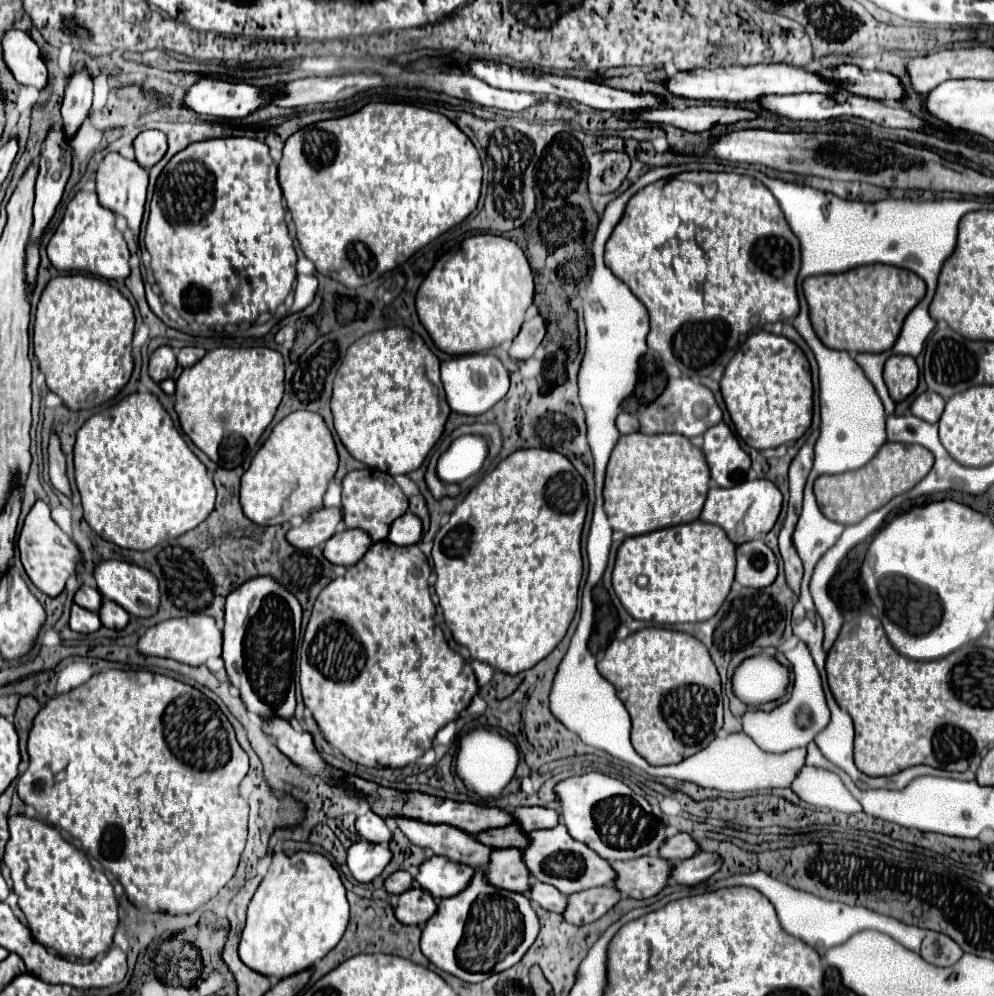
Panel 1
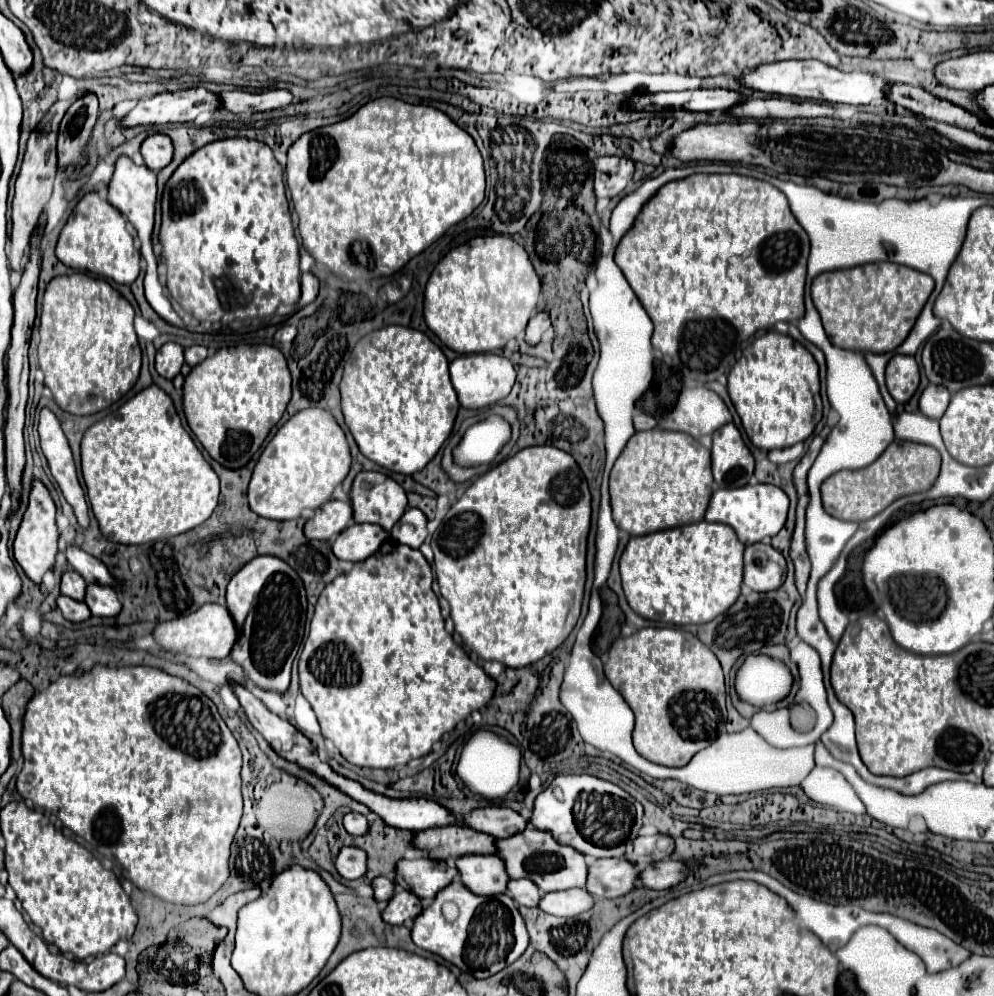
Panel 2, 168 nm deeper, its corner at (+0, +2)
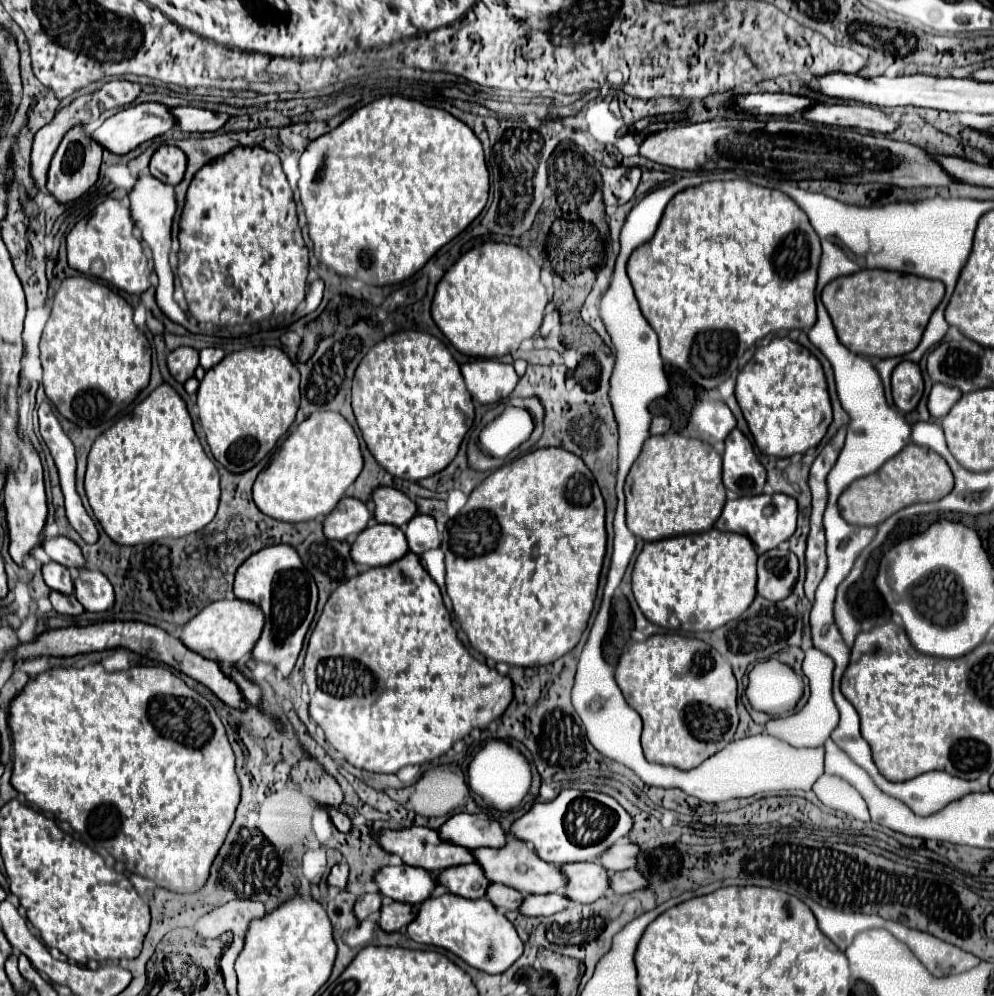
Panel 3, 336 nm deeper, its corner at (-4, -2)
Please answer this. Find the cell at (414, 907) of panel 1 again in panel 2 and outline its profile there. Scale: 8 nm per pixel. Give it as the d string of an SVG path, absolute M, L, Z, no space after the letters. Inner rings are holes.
M399 889L393 899L389 901L387 909L383 911L383 919L391 925L403 925L407 921L417 919L417 915L421 915L423 907L421 907L421 899L417 895L413 895L411 891Z

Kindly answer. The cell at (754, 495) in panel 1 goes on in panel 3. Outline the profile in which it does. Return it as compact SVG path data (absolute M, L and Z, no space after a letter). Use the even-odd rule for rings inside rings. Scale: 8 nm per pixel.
M775 493L775 495L757 495L757 497L739 497L735 501L727 501L723 507L721 517L717 519L715 527L719 531L731 531L745 535L753 541L755 551L767 553L775 549L779 543L787 541L797 527L797 501L789 495Z

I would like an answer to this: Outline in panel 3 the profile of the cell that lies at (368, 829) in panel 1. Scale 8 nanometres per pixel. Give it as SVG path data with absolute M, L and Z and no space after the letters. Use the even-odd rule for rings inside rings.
M323 807L323 809L325 809L325 813L329 815L329 819L333 821L333 825L335 825L339 831L349 831L351 819L349 819L345 813L341 813L341 811L333 809L333 807Z

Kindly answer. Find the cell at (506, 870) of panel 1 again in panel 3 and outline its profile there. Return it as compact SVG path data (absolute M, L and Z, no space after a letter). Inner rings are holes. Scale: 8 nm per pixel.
M477 863L449 867L437 875L437 883L443 885L449 893L465 899L485 897L485 887L489 885L489 881L485 881L485 875L481 867L477 867Z

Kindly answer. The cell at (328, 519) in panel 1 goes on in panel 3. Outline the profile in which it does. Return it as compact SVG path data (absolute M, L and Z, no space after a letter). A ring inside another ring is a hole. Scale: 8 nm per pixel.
M343 497L337 507L323 521L323 531L329 539L349 541L355 539L373 519L373 511L365 501L355 497Z

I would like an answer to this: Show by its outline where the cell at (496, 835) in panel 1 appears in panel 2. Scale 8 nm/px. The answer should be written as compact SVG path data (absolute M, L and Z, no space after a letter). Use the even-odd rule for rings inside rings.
M437 827L433 831L419 831L413 839L417 849L427 849L433 859L449 859L461 855L491 855L497 853L497 839L469 827Z

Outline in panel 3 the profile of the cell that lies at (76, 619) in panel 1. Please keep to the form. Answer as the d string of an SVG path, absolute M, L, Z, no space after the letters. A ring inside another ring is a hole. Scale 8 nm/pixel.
M51 591L49 601L51 601L53 609L61 615L81 615L83 613L83 607L81 607L81 603L77 603L75 595L63 595L59 591Z

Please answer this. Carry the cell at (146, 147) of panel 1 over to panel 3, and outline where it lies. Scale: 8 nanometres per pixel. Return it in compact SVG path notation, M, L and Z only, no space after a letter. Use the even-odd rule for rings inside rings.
M161 145L155 155L151 157L151 175L167 185L181 183L185 169L187 169L187 157L179 147L173 145Z

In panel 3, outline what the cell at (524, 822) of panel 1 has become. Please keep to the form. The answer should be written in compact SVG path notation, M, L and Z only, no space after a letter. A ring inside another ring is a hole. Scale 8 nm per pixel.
M457 813L445 821L437 833L445 843L461 845L467 849L477 847L501 847L507 841L505 831L485 813L471 815L471 813Z

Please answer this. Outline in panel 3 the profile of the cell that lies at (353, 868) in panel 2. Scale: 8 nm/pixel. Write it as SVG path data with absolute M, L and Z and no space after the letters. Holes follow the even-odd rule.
M345 861L333 865L329 877L327 877L327 885L333 885L337 889L345 889L347 885L347 875L349 875L349 869L345 867Z

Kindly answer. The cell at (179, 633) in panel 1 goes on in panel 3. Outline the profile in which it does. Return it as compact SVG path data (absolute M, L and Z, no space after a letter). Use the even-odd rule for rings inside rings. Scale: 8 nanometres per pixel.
M231 599L231 601L217 601L205 607L199 615L195 615L181 633L181 641L193 649L195 653L213 659L217 663L229 663L235 665L239 659L245 655L251 655L261 631L263 631L265 615L259 605L247 603L241 599Z

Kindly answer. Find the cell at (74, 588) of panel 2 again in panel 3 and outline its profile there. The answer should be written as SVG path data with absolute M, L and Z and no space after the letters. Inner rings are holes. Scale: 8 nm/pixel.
M49 561L49 563L43 565L41 573L43 573L45 583L47 583L51 589L61 591L61 593L65 593L65 595L71 595L71 593L73 593L73 577L71 577L69 569L63 567L61 563Z

